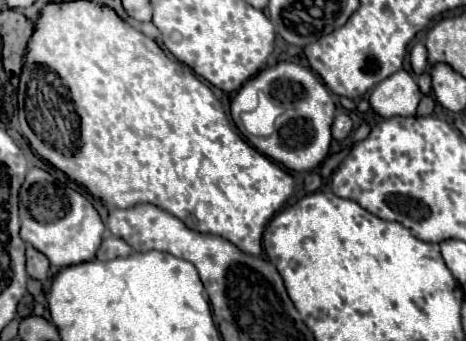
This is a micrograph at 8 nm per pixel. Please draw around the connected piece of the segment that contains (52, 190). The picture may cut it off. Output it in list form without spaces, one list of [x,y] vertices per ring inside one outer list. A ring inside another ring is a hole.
[[[31,168],[19,194],[21,238],[43,252],[51,266],[67,268],[95,258],[103,236],[103,222],[93,204],[77,190],[59,186],[51,174],[41,168]]]

